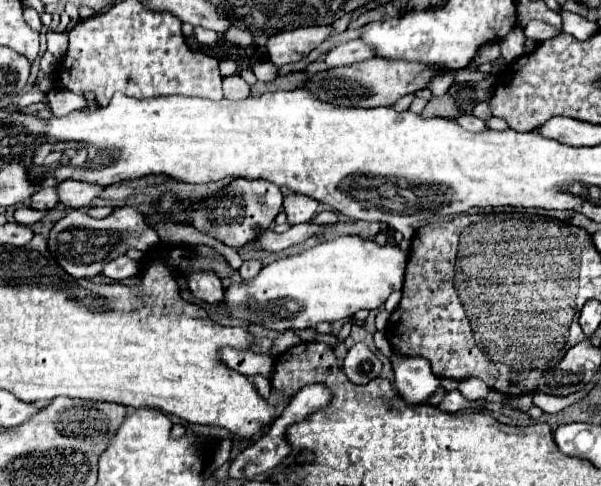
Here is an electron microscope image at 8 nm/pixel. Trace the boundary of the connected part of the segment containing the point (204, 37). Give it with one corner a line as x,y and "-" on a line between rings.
198,26
194,29
194,37
196,37
200,44
207,44
215,51
215,45
218,41
218,35
216,32

